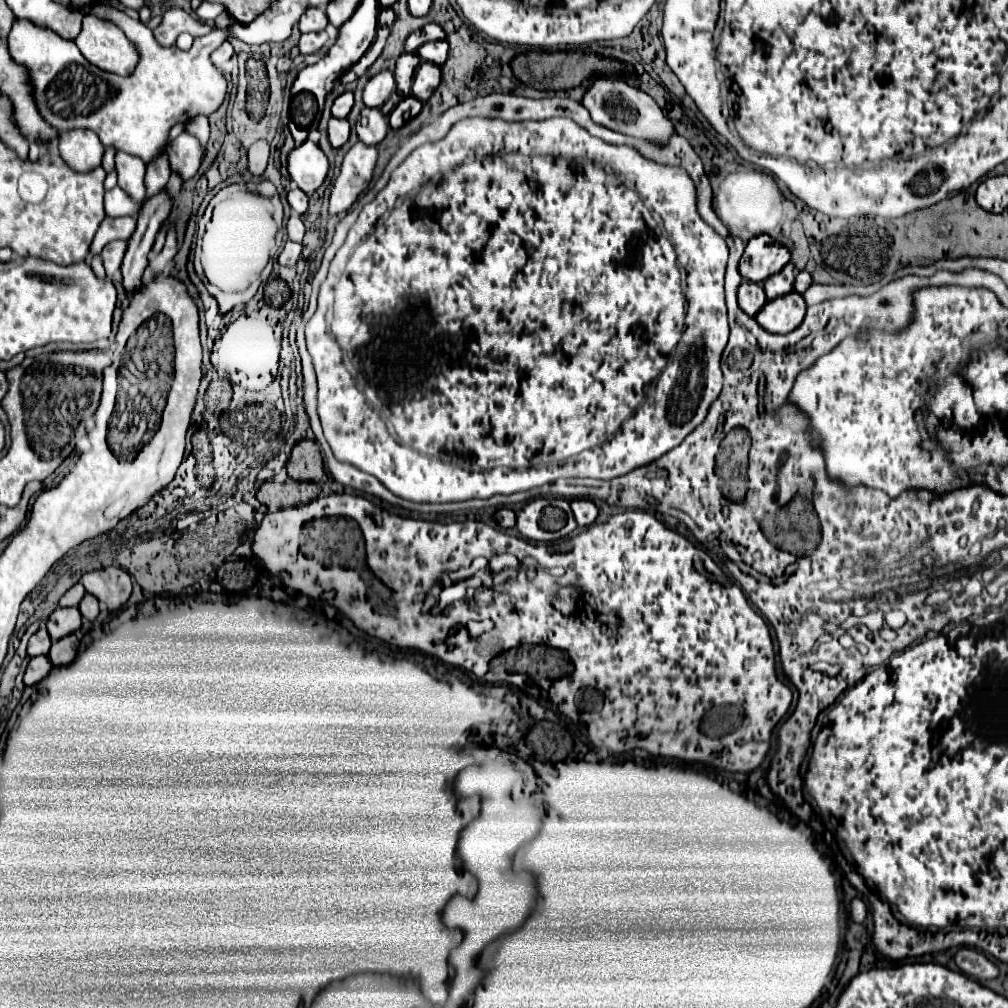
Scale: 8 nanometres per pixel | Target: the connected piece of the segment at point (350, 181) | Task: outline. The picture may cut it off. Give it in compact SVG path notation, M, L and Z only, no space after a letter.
M357 142L343 158L341 172L337 176L337 182L331 190L329 198L329 214L345 214L359 194L367 188L367 184L373 178L375 164L377 164L377 146L367 146Z

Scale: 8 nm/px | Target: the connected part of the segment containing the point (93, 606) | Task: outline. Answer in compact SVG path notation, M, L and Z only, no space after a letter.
M85 594L83 600L79 602L79 610L83 614L83 618L87 620L95 620L99 614L99 600L93 594Z

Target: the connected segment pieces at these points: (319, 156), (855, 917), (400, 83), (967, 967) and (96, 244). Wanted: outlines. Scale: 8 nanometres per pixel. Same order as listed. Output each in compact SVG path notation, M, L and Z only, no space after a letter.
M311 140L297 146L289 154L289 176L307 196L313 196L315 190L325 182L327 172L329 172L327 156Z
M853 898L853 902L851 902L851 920L861 924L865 918L867 918L867 906L865 906L865 902L861 898Z
M401 54L395 66L395 82L397 82L397 92L403 96L411 94L411 82L413 82L413 74L419 66L421 58L417 54Z
M967 948L959 950L957 956L955 956L955 962L969 978L973 978L977 982L995 980L999 976L997 966L977 950L967 950Z
M105 216L105 220L101 222L95 240L91 244L91 256L99 254L103 250L105 244L109 244L115 238L121 240L129 240L129 236L135 232L135 218L133 216L121 216L121 218L111 218Z

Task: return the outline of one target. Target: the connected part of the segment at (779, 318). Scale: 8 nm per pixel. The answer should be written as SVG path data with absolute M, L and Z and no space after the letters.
M789 292L781 298L769 300L765 308L755 316L755 320L771 334L793 332L805 316L805 300L797 292Z

